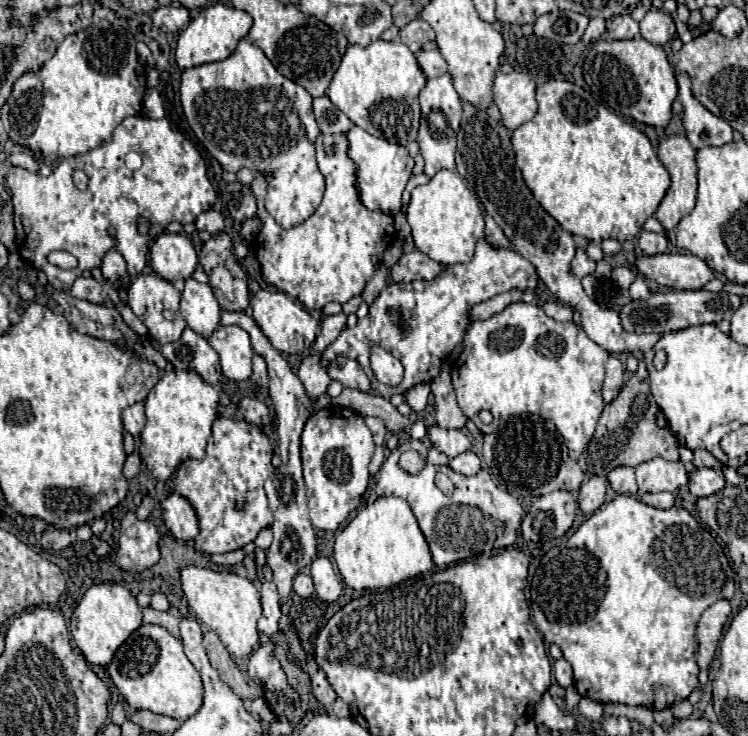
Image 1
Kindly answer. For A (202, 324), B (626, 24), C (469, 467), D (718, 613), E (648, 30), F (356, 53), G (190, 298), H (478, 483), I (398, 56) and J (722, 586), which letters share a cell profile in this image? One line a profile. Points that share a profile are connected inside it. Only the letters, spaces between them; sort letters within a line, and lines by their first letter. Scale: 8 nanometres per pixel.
A G
B
C
D
E
F I
H
J

